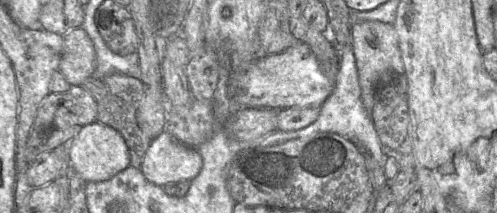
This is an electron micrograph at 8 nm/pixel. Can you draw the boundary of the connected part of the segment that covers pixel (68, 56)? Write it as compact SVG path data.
M76 28L63 36L62 57L59 70L72 86L81 86L94 75L96 53L93 42L82 28Z

